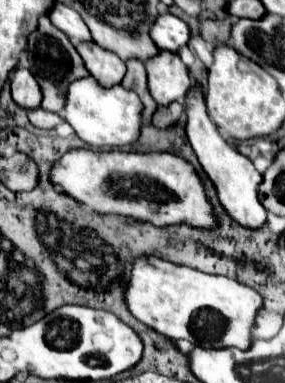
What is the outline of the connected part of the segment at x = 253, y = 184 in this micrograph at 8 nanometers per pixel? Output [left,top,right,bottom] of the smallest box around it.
[186,82,266,228]

